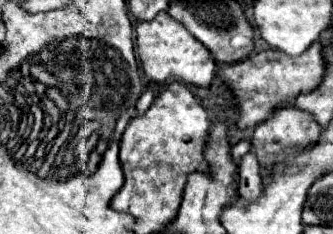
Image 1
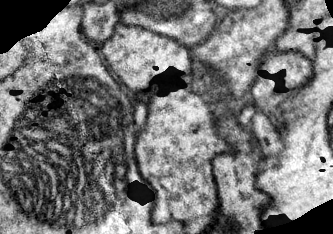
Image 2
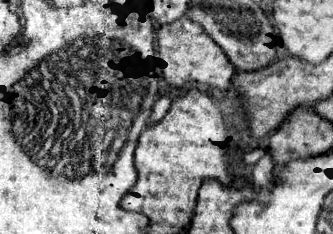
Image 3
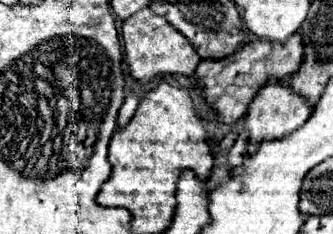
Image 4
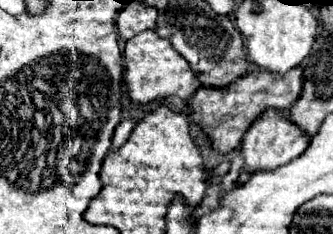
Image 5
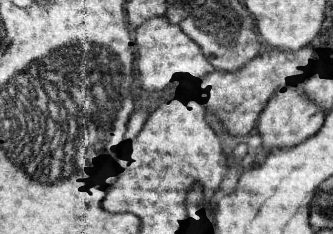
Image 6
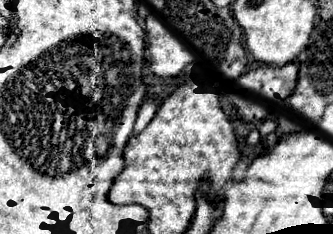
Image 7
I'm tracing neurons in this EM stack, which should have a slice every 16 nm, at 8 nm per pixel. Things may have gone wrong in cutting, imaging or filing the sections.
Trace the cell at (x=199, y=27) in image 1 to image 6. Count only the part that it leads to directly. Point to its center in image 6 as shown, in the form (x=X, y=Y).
(x=225, y=31)

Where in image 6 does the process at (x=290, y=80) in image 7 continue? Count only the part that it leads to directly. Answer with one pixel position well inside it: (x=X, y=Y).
(x=239, y=97)

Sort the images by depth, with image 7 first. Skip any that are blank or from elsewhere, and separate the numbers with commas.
7, 6, 5, 4, 3, 2, 1

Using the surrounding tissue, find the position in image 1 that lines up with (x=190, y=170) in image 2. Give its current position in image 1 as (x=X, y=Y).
(x=165, y=175)

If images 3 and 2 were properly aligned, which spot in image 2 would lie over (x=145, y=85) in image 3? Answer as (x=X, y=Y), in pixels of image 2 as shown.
(x=116, y=105)

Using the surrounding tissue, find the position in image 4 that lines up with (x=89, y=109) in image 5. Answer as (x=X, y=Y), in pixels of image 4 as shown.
(x=91, y=93)

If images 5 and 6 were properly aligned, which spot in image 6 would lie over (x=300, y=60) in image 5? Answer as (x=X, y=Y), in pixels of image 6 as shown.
(x=311, y=38)

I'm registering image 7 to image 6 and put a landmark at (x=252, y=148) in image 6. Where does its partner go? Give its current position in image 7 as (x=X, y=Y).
(x=264, y=134)

